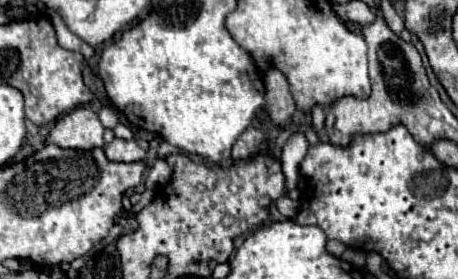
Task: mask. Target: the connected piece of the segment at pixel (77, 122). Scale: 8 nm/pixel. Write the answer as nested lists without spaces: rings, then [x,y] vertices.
[[[76,107],[62,115],[52,127],[48,141],[70,149],[104,147],[104,127],[90,107]]]

